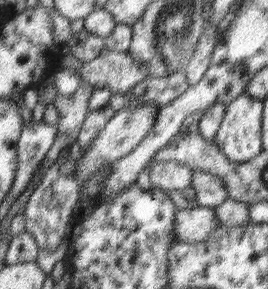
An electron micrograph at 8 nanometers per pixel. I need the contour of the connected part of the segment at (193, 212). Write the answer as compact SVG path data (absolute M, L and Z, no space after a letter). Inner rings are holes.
M197 206L192 209L179 208L173 220L173 231L179 241L197 243L221 225L213 208Z

